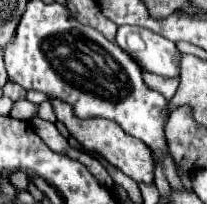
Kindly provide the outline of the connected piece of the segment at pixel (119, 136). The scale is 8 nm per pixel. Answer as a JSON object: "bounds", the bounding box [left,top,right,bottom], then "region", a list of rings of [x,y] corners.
{"bounds":[50,98,154,182],"region":[[[50,98],[52,106],[54,106],[54,112],[56,112],[56,118],[64,122],[64,126],[68,128],[68,132],[88,150],[88,152],[98,152],[102,154],[110,164],[114,164],[116,168],[120,168],[126,176],[134,178],[136,182],[154,182],[154,160],[152,160],[152,150],[142,144],[142,140],[126,134],[116,122],[112,120],[104,120],[104,118],[78,118],[74,114],[74,108],[60,100],[60,98]]]}

